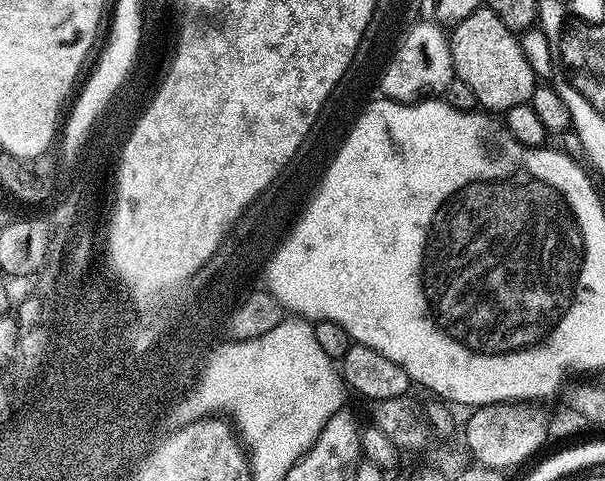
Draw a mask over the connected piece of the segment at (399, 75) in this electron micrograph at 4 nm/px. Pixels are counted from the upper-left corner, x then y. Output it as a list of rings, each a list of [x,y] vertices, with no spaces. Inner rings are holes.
[[[417,21],[396,44],[391,58],[384,64],[380,94],[396,103],[415,103],[430,97],[444,96],[447,85],[454,79],[453,58],[449,48],[449,35],[438,24]]]

